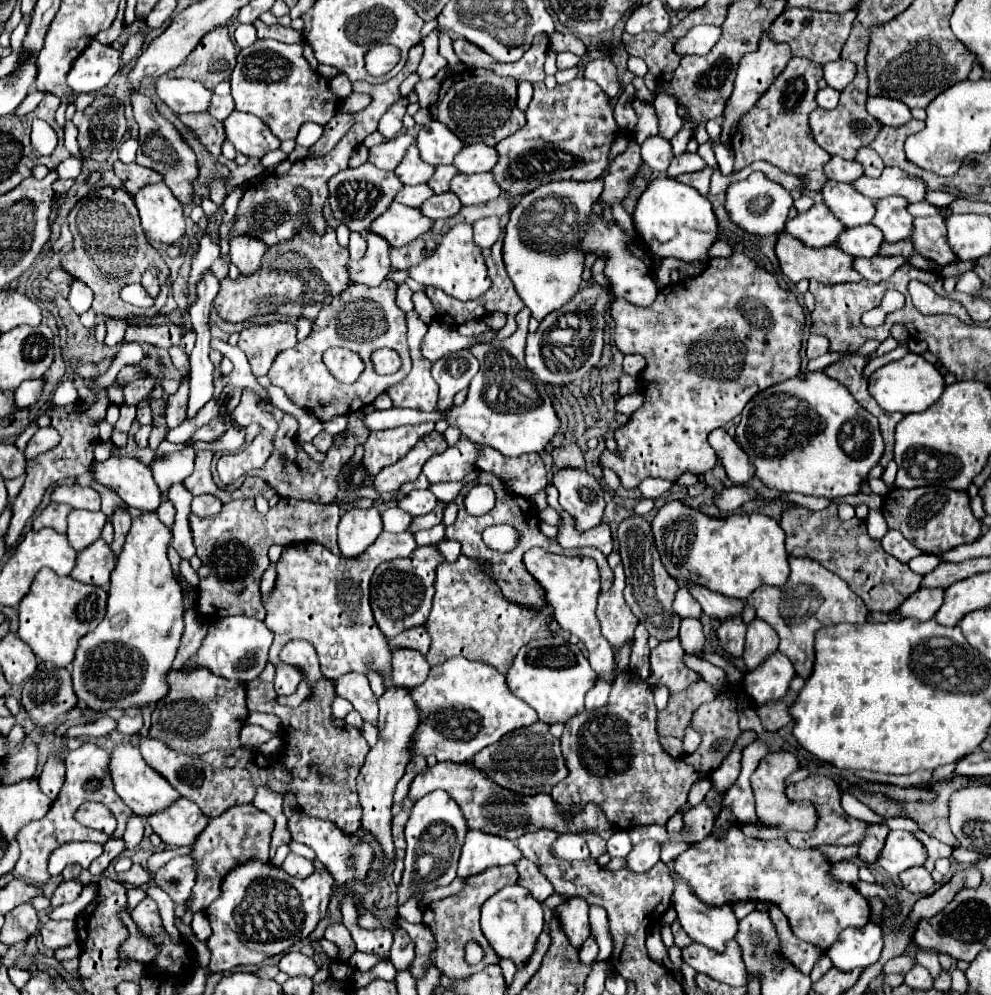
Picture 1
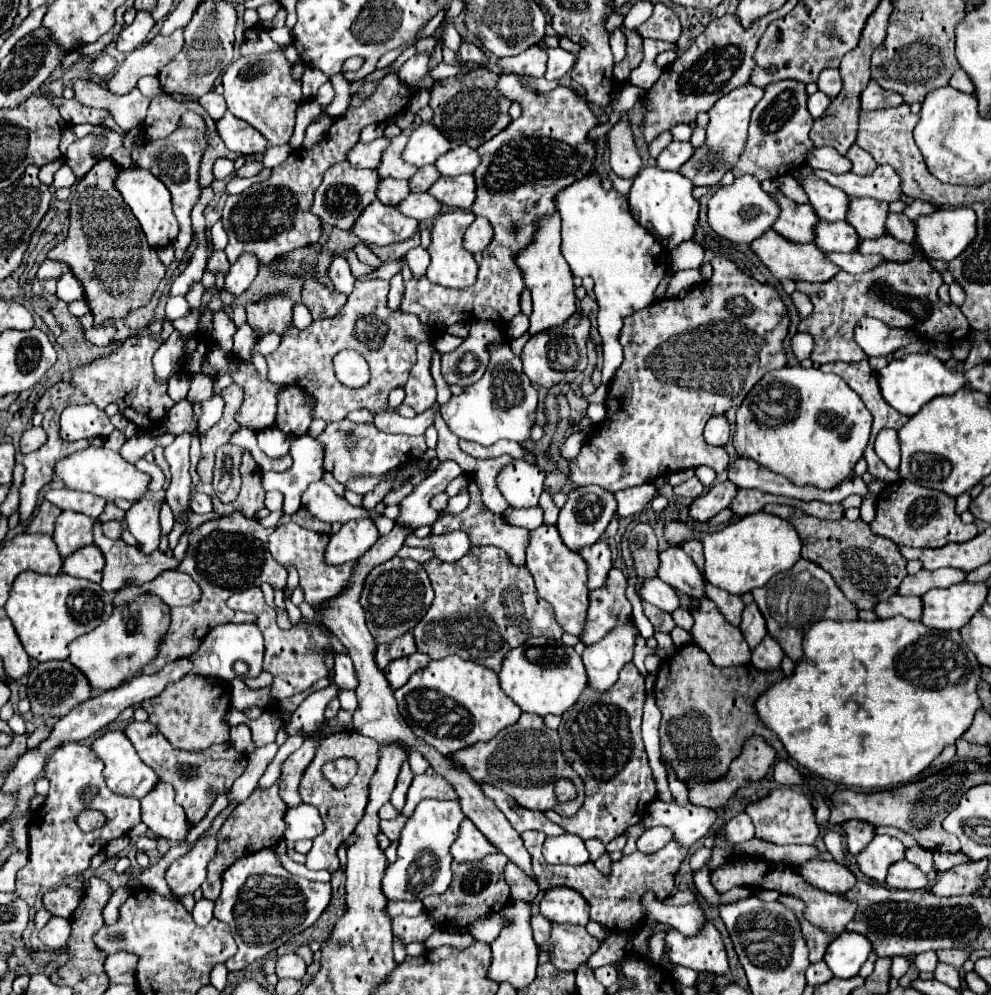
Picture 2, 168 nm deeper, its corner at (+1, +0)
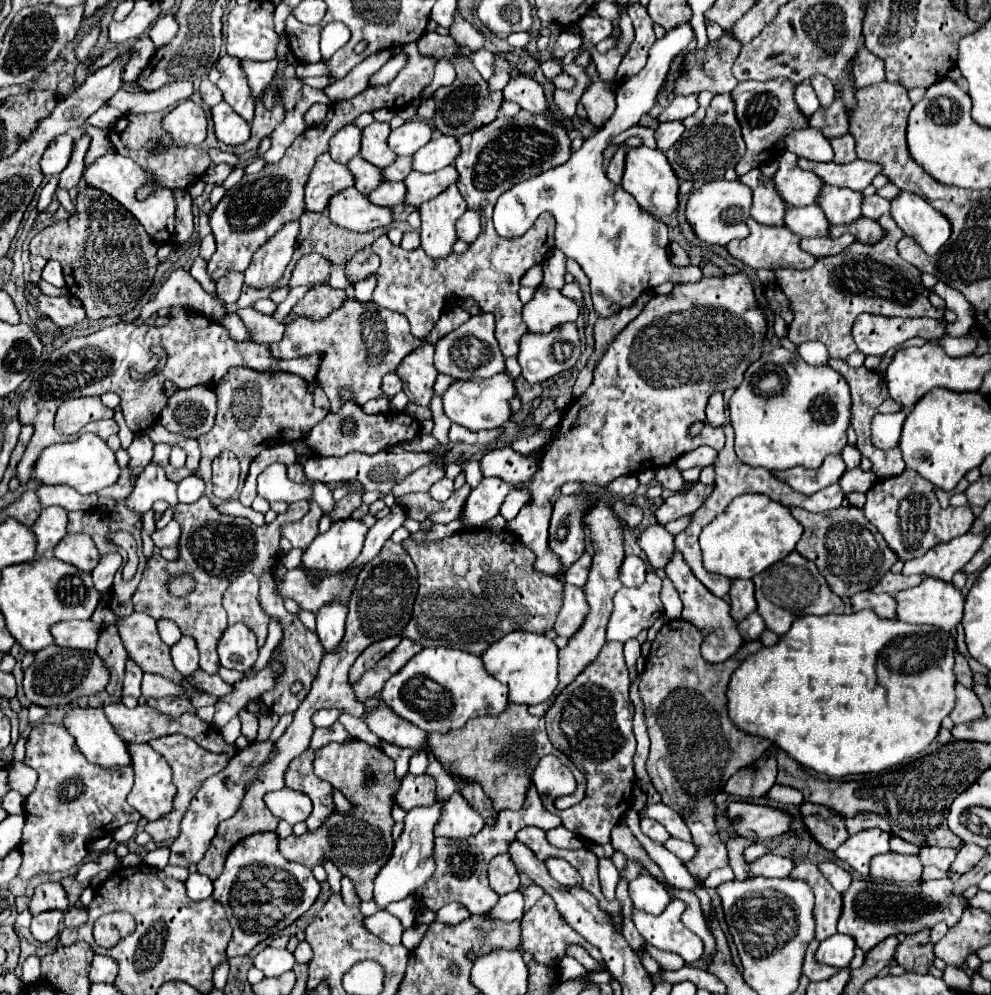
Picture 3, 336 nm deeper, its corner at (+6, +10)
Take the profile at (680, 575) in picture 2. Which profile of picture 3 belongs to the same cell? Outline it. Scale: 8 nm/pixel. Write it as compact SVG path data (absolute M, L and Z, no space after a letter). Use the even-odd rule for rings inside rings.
M652 524L648 526L642 534L640 534L640 546L646 552L648 564L654 570L662 570L670 558L674 556L674 536L670 532L664 530L664 526L660 524Z

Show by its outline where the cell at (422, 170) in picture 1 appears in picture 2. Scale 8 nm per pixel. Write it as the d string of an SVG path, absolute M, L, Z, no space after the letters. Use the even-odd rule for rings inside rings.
M399 134L395 138L391 138L391 144L387 146L387 150L383 150L383 158L381 158L381 164L377 166L377 174L381 178L385 176L391 176L391 178L401 178L401 180L409 180L413 174L415 174L415 166L407 164L403 158L401 158L401 152L407 144L407 136L405 134Z

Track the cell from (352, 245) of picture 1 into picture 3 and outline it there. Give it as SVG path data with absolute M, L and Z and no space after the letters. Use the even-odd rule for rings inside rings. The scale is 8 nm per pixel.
M362 248L358 250L352 260L346 264L346 274L350 276L352 284L366 278L370 272L378 270L378 256L372 252L372 248Z

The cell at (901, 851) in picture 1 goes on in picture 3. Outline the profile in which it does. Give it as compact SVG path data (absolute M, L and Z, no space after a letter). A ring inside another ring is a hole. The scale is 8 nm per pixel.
M880 828L862 830L858 834L852 834L844 842L836 850L836 856L840 860L844 860L846 864L850 864L862 876L868 876L870 874L870 860L876 854L888 852L888 840L890 840L890 834Z

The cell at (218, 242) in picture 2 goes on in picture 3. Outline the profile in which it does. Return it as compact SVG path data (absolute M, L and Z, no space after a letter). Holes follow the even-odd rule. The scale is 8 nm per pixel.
M208 234L202 238L202 244L200 244L200 256L210 260L210 256L214 254L216 250L216 240L214 240L214 234Z

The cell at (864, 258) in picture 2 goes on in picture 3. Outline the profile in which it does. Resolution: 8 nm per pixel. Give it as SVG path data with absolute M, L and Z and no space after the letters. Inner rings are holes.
M846 234L842 238L804 238L802 248L808 250L810 254L814 254L816 258L824 258L824 256L836 256L836 254L844 252L854 242L856 242L856 238L852 234Z

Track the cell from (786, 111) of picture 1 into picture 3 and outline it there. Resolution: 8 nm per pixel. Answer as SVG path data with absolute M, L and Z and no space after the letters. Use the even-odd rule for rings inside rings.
M774 78L766 82L740 82L734 90L734 102L736 102L736 116L742 126L742 136L746 142L746 152L742 160L736 164L736 174L742 176L750 172L752 168L760 168L764 164L770 164L780 158L780 154L786 150L786 136L794 130L808 128L808 118L800 112L794 100L794 82L786 78Z

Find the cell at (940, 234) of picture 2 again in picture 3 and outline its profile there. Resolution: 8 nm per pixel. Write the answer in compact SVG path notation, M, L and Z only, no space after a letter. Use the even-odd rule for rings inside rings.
M902 192L890 204L892 218L898 222L906 236L914 238L922 246L926 254L936 254L950 238L952 226L948 218L942 212L934 210L930 204L926 204L922 196Z

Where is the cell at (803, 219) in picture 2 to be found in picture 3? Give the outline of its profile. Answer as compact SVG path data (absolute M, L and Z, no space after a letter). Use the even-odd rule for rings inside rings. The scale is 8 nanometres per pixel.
M758 168L740 176L740 180L752 188L754 204L752 218L766 226L784 226L784 214L788 210L786 202L774 188L774 180L764 176Z

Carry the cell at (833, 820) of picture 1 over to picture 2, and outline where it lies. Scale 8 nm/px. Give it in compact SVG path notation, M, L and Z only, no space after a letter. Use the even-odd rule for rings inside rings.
M779 788L773 790L771 796L755 802L755 804L747 804L745 812L751 816L753 824L755 824L755 836L759 840L765 842L773 842L773 844L813 844L815 838L819 836L819 826L815 822L815 812L811 806L811 796L793 790L793 788Z

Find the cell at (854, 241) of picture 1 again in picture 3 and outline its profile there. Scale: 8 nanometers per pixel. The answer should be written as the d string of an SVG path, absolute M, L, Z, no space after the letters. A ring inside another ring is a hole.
M818 204L806 208L790 208L786 210L786 228L802 238L822 238L828 236L830 222Z

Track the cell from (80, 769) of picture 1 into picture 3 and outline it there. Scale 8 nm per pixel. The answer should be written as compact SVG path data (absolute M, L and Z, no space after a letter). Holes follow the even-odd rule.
M44 722L34 726L24 762L38 772L38 784L24 802L26 824L20 842L22 866L18 878L30 880L42 872L70 870L84 860L86 846L92 840L112 836L120 826L140 820L138 810L126 802L134 780L132 768L122 768L122 772L94 768L66 728Z

